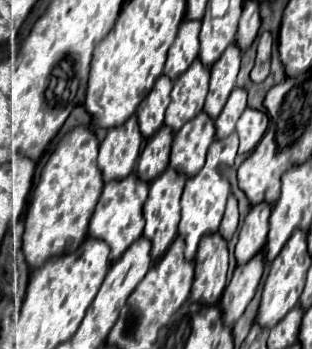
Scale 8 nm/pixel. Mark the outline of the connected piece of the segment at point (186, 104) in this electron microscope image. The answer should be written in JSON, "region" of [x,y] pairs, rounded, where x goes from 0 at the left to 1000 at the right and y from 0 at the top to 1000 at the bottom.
{"region":[[[628,163],[622,181],[558,232],[551,289],[526,341],[551,375],[571,375],[583,352],[609,347],[622,330],[635,330],[635,318],[647,318],[654,278],[667,266],[667,226],[673,198]]]}

